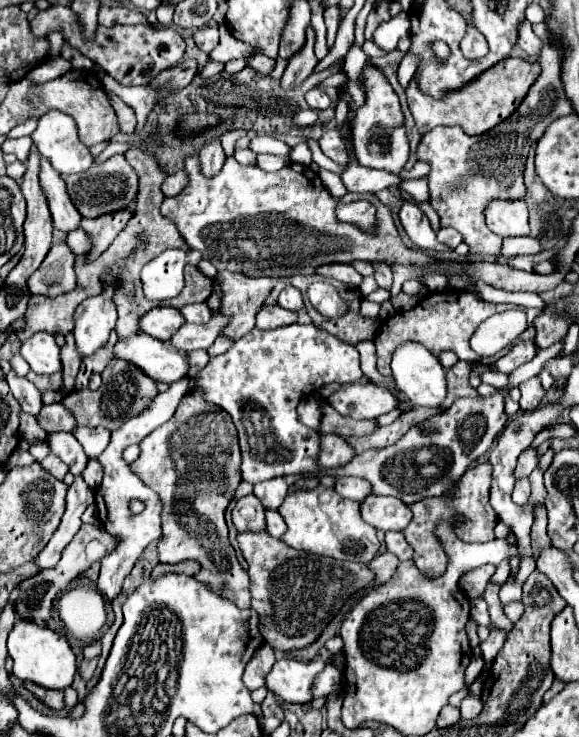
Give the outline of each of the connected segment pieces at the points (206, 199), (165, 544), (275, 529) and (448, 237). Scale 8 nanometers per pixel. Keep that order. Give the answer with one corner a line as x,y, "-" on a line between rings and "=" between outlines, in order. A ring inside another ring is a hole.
198,152
184,158
184,170
190,178
188,186
162,204
162,214
170,218
186,244
202,252
216,270
228,272
254,272
270,266
312,266
350,260
386,260
388,264
428,264
432,258
420,250
410,250
402,244
392,212
382,204
376,194
346,194
342,200
332,198
324,188
320,176
302,164
288,164
270,174
258,166
242,166
228,156
220,174
206,178
200,170
-
368,200
376,206
378,234
370,236
356,226
336,220
334,208
338,202
=
192,390
182,398
174,418
148,434
140,448
140,458
132,464
132,470
164,504
162,538
156,548
158,560
162,564
198,560
202,564
202,570
196,574
198,582
204,582
212,592
228,598
242,610
250,608
250,578
228,542
224,520
224,510
242,482
238,434
232,418
220,406
204,402
200,390
=
266,510
266,526
268,526
268,532
276,538
280,538
286,532
286,524
278,514
278,510
=
440,228
438,230
438,242
446,244
450,248
456,248
462,242
462,236
456,230
452,230
452,228

